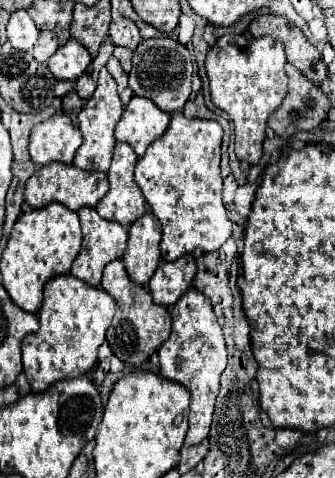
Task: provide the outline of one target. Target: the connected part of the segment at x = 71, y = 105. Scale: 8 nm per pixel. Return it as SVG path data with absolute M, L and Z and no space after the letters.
M71 90L69 94L63 96L63 110L71 116L75 126L77 126L77 114L81 112L81 108L83 108L83 100L75 94L75 90Z

